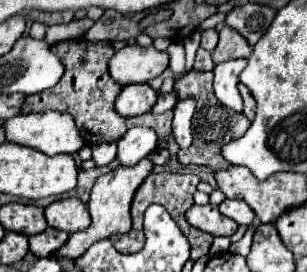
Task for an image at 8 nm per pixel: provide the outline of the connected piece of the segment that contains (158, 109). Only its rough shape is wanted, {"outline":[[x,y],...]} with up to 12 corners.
{"outline":[[173,90],[158,94],[151,112],[161,114],[172,110],[177,102]]}

